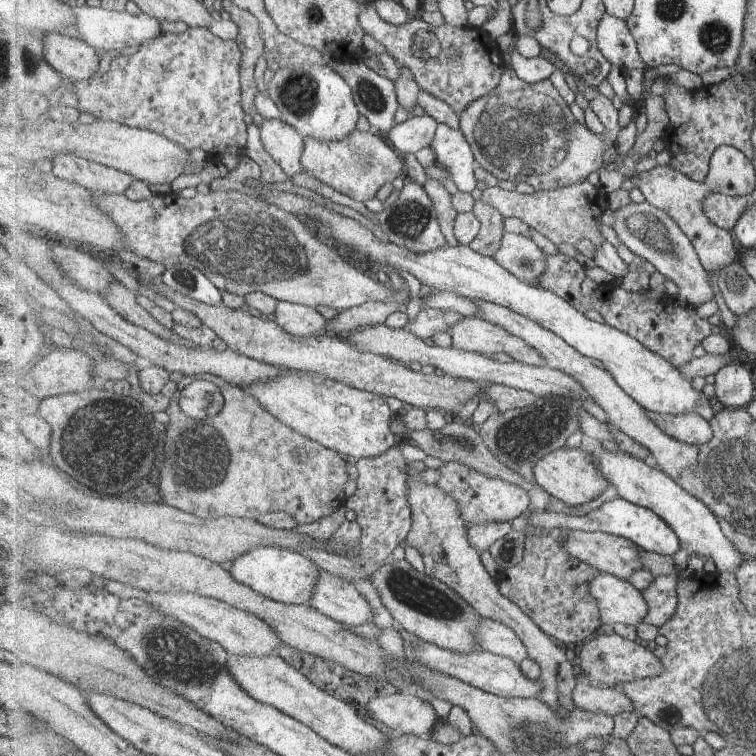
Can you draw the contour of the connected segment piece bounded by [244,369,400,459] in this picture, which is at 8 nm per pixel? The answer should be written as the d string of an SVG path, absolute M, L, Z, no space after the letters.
M287 369L273 380L257 382L244 389L253 394L269 414L342 456L379 458L400 444L400 439L389 428L395 413L384 397L373 392L296 369Z

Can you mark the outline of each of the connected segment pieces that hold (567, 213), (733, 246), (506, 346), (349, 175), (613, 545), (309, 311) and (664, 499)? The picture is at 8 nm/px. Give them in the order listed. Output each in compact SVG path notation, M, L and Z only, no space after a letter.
M587 181L567 186L567 188L559 188L559 190L536 190L533 194L523 194L500 187L487 187L483 198L491 206L495 206L505 218L521 218L529 227L540 232L555 246L559 246L561 242L573 245L581 240L589 240L598 247L606 242L601 234L605 196L601 196L601 192Z
M656 165L648 171L637 174L632 173L629 180L639 189L645 201L661 208L661 210L665 210L673 220L676 220L677 224L685 231L685 234L691 238L703 266L709 273L723 270L725 266L731 266L741 258L741 249L733 232L717 226L705 214L703 206L705 206L707 196L718 192L708 180L697 182L685 172L673 169L668 165Z
M467 317L463 322L455 324L449 334L452 337L452 346L457 350L481 353L488 357L504 352L515 361L528 365L548 364L539 350L529 346L523 338L513 336L502 326L477 317Z
M374 130L361 134L354 131L347 139L321 140L313 136L303 136L303 168L321 183L359 202L367 202L377 196L383 184L397 177L405 179L404 158L393 148L385 136Z
M571 531L565 535L565 548L571 556L587 562L622 579L631 580L637 570L643 569L641 554L644 549L630 539L603 531Z
M280 300L273 314L277 324L297 337L313 337L315 332L326 330L327 319L315 307Z
M604 450L601 454L593 453L593 460L597 468L605 474L605 478L617 488L619 496L633 504L656 511L675 530L682 542L680 552L675 556L680 567L687 567L690 565L689 559L700 554L712 558L716 572L737 574L747 556L741 554L727 538L718 516L700 498L691 494L686 485L680 485L652 461L638 459L623 451L616 454L609 450Z

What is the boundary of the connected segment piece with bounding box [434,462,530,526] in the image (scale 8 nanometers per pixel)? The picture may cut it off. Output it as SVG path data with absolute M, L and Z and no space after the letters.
M461 462L434 464L440 470L440 479L436 484L459 502L461 514L470 526L481 524L481 522L511 522L523 515L523 512L529 508L529 492L517 484L503 480L503 478L491 478Z

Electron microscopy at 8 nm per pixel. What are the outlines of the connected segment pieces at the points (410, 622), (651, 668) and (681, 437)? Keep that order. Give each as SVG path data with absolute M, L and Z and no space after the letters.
M405 559L390 560L374 568L371 582L378 591L380 600L404 634L423 639L435 646L469 654L481 650L477 632L484 617L447 583L426 572L415 570Z
M616 633L592 637L584 642L580 652L580 666L590 682L605 687L617 687L634 680L655 678L665 672L662 660L657 658L653 651Z
M648 411L647 414L665 434L676 438L679 442L701 446L711 442L713 438L713 426L698 413L671 415Z

